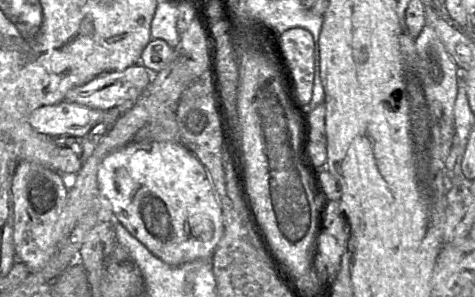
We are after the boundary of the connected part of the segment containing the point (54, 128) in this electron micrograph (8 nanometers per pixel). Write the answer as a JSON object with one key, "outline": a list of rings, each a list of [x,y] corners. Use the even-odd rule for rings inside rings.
{"outline":[[[62,101],[35,109],[28,122],[38,133],[51,137],[84,138],[104,120],[104,114],[99,109]]]}

